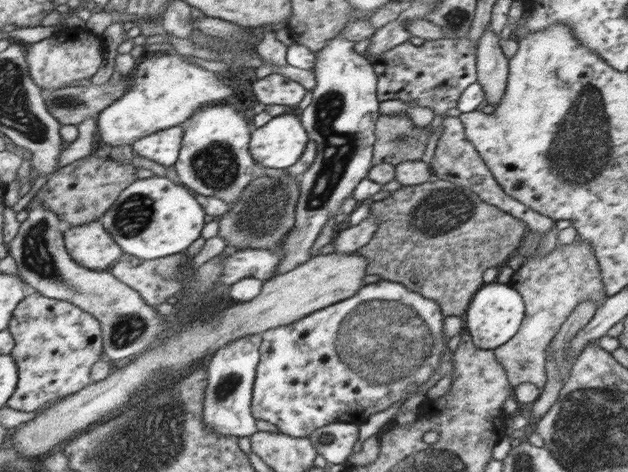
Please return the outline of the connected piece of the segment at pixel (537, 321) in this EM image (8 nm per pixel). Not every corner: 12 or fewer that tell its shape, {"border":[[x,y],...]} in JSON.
{"border":[[593,248],[533,253],[507,284],[523,320],[492,350],[513,389],[545,383],[543,351],[581,302],[599,307]]}

